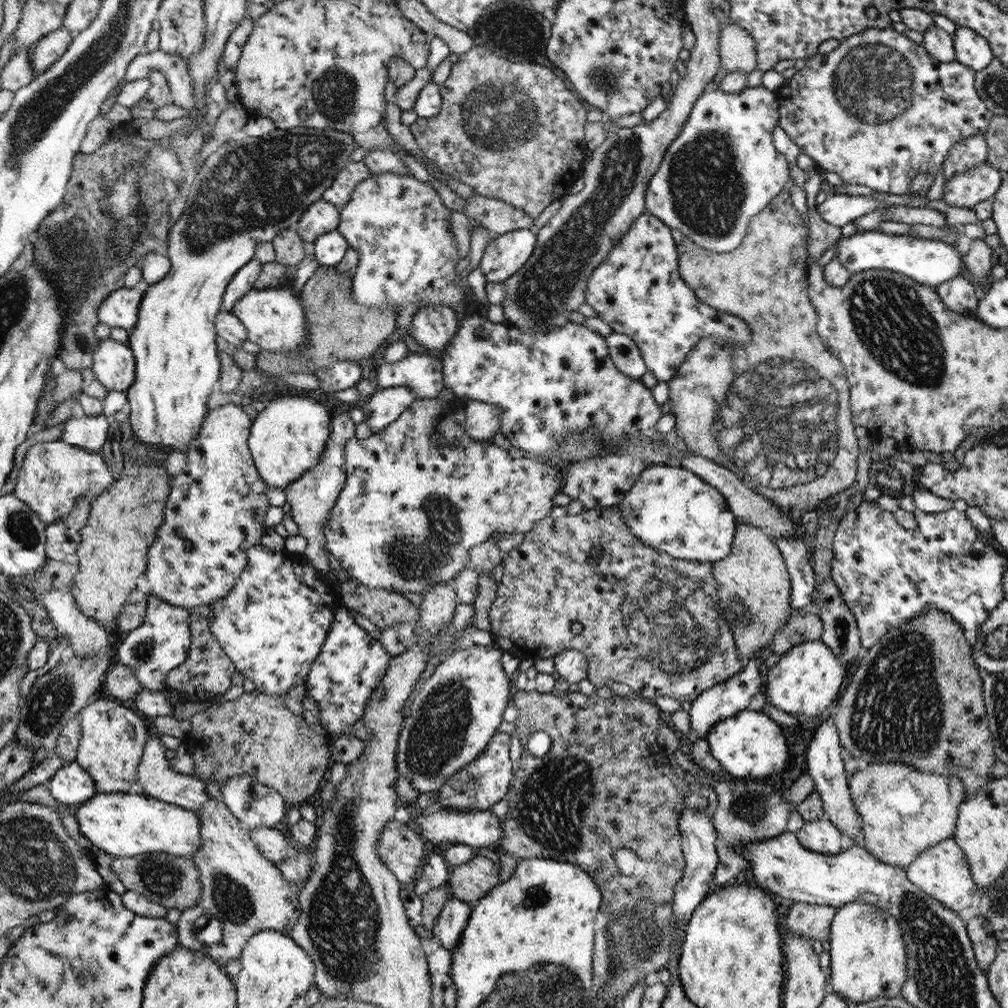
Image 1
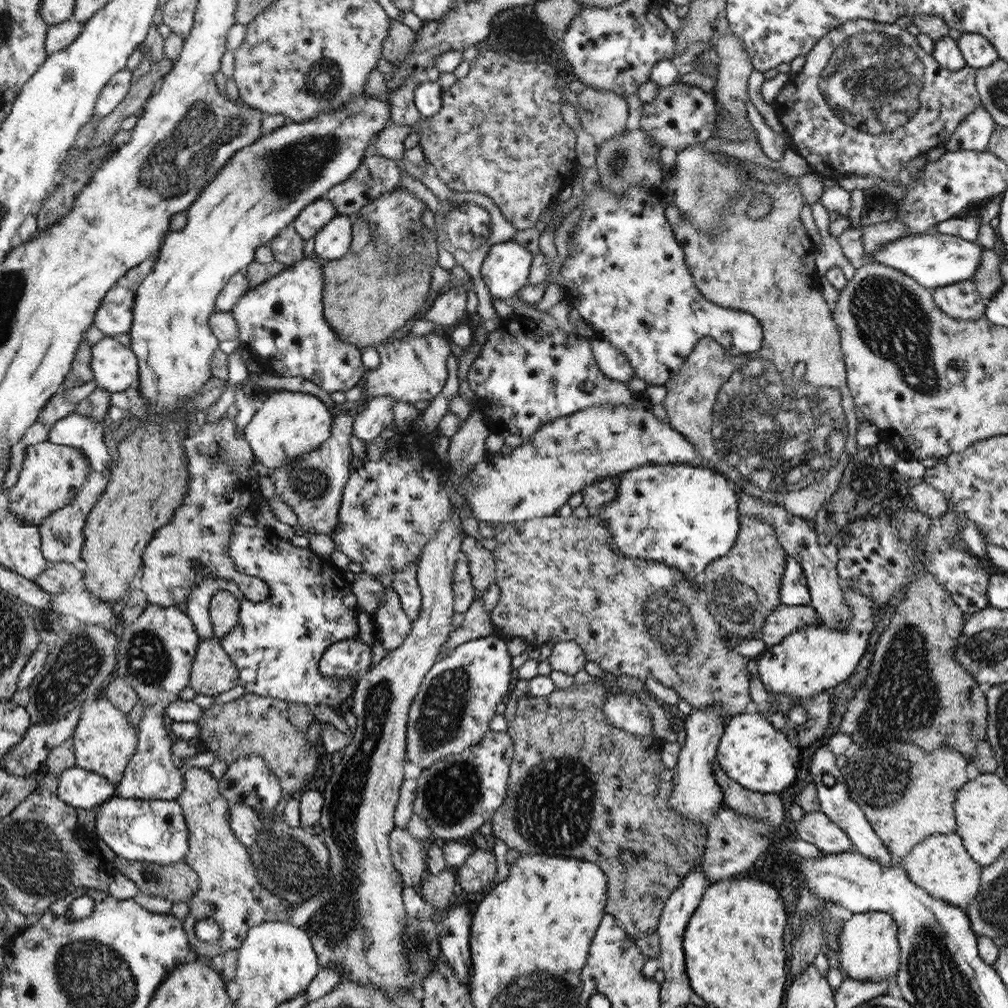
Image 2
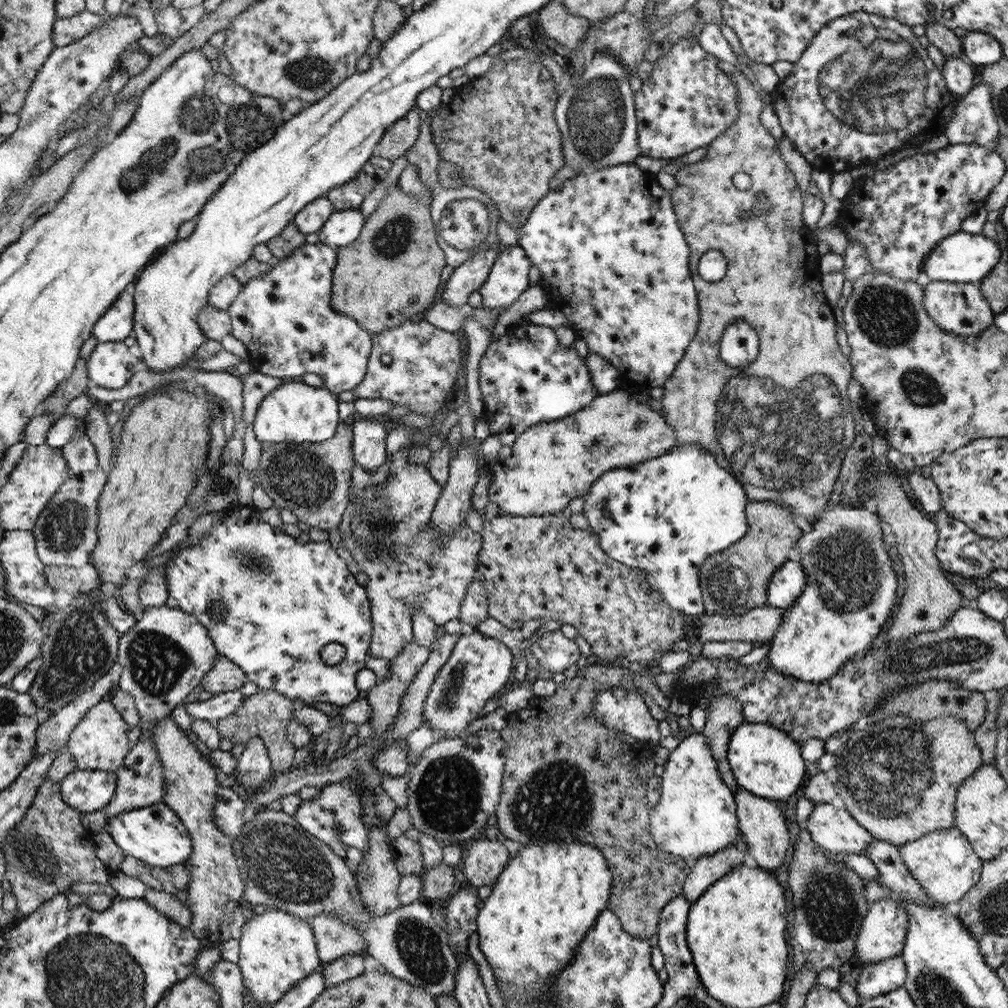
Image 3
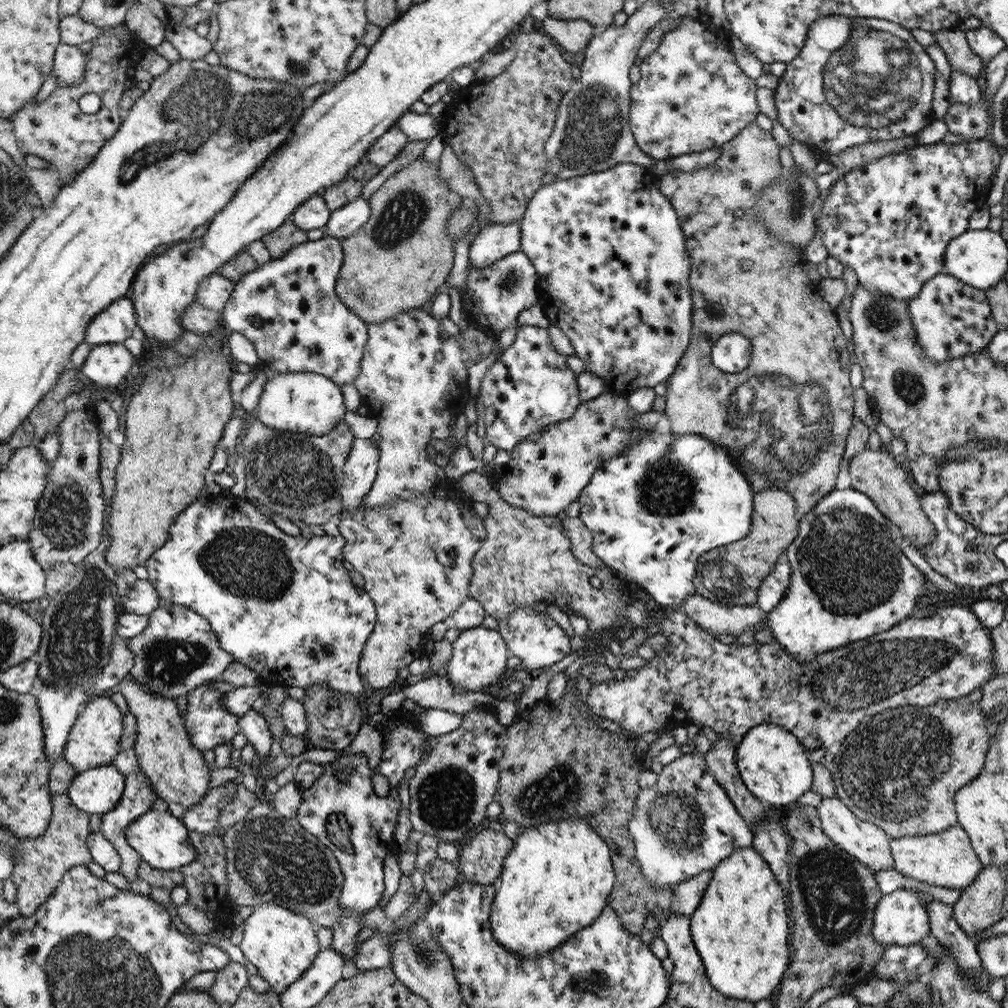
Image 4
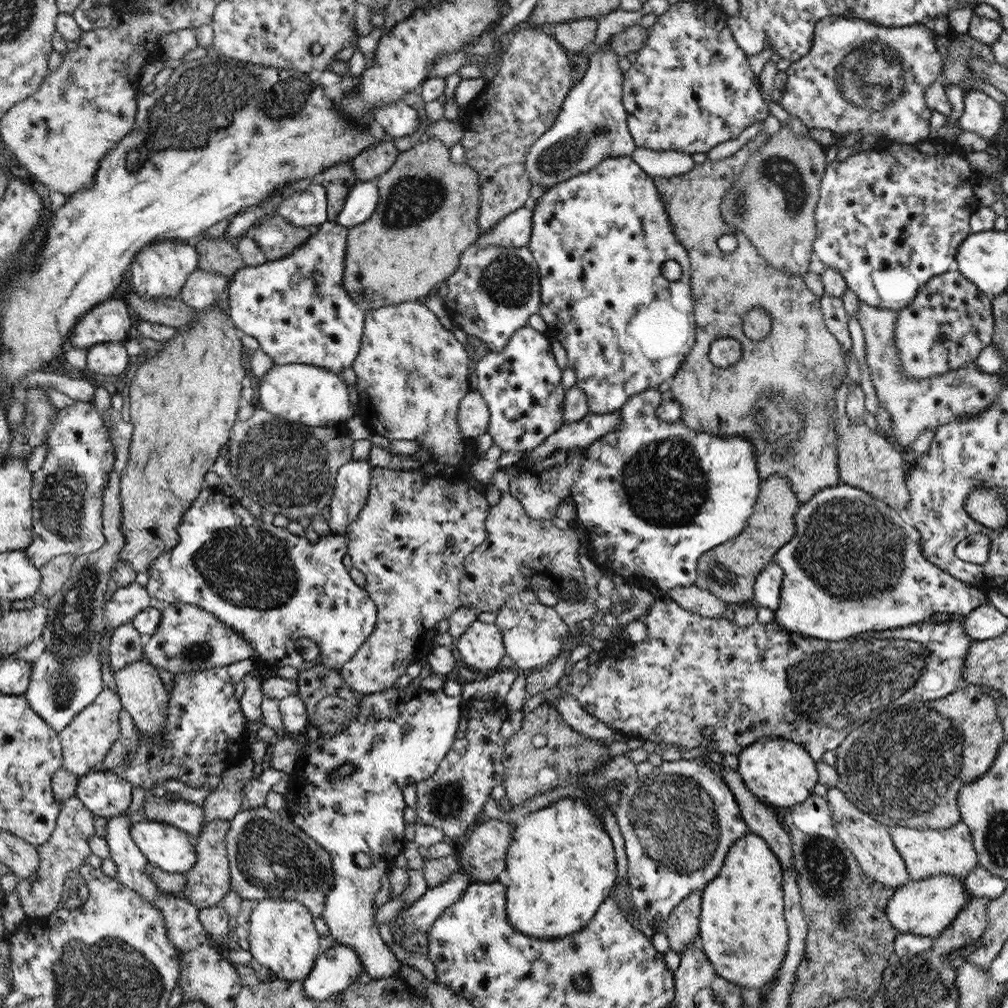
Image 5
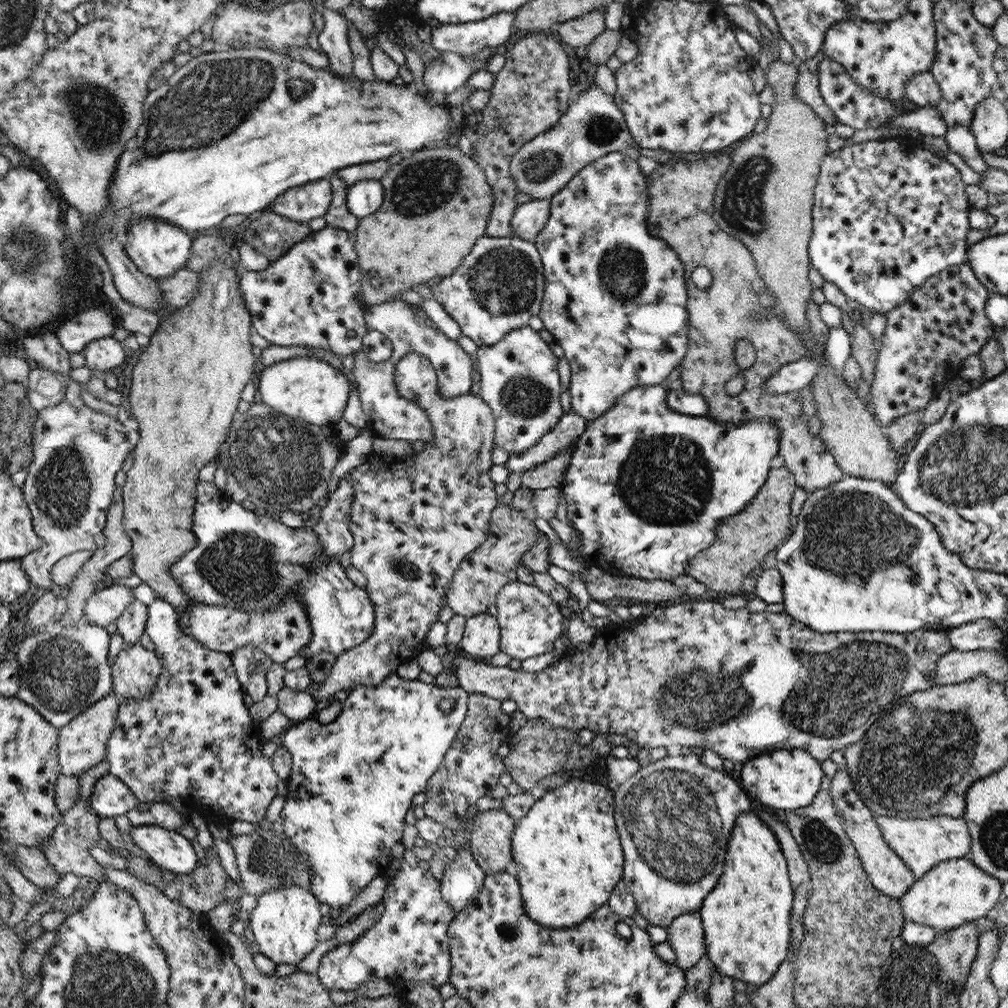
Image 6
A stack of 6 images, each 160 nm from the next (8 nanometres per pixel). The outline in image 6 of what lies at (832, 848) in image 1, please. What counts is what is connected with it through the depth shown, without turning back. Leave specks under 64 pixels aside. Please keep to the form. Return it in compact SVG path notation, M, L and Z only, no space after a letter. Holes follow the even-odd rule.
M842 765L836 776L831 778L829 793L837 813L844 820L844 830L854 841L855 848L858 848L858 855L863 861L863 868L866 869L870 882L876 890L889 896L893 901L902 900L902 896L910 890L918 878L895 849L884 840L883 831L875 820L875 814L863 803L846 766Z

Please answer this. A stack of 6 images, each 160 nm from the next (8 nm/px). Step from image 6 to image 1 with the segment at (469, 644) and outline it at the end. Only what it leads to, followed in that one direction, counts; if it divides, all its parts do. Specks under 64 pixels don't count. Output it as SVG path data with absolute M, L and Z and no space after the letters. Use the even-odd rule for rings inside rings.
M472 645L458 649L446 656L422 685L412 700L410 714L403 720L398 742L399 774L421 793L435 792L450 780L461 768L482 754L492 737L502 725L502 714L508 706L510 680L500 666L500 648L496 646Z

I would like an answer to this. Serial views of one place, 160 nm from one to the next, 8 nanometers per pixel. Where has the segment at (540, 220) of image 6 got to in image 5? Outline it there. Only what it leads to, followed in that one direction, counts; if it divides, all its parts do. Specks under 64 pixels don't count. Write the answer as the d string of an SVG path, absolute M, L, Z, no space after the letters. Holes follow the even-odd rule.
M524 205L518 211L511 212L504 220L490 231L482 232L475 245L478 248L491 246L526 247L532 232L532 205Z

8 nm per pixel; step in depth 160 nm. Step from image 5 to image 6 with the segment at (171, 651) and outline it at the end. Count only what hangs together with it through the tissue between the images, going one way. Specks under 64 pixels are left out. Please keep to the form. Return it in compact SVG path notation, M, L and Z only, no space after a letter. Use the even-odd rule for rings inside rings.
M297 594L285 595L274 610L247 612L242 608L230 608L227 605L205 605L197 603L190 611L178 611L183 629L190 632L204 648L232 655L239 648L249 644L267 654L274 663L284 663L296 654L302 654L314 640L310 616L299 602Z

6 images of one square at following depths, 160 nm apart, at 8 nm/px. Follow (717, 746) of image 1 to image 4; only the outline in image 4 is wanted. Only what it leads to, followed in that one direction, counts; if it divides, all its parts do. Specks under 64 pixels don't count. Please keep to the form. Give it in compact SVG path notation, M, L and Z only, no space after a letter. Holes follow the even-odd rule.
M768 723L752 727L736 749L735 760L743 783L768 807L790 805L813 786L812 766L804 748L795 733L786 728Z

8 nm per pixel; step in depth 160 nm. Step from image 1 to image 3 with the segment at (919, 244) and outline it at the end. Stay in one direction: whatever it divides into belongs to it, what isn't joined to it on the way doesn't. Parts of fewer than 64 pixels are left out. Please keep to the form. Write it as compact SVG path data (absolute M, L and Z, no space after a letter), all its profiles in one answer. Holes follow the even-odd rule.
M955 232L940 242L939 246L927 256L923 264L923 281L940 280L951 283L979 284L994 272L1000 260L1000 247L996 239L990 239L982 234Z

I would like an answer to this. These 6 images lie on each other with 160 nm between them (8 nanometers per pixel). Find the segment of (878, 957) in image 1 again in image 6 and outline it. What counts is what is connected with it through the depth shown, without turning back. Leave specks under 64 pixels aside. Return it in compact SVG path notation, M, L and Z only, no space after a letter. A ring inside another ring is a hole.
M970 859L947 860L918 878L898 902L907 922L930 926L936 932L946 932L992 915L1003 899L1002 894L1003 882Z

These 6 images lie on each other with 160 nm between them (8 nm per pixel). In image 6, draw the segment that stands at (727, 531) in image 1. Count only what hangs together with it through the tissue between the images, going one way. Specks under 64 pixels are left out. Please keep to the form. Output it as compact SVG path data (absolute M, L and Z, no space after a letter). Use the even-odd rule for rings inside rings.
M663 385L636 387L628 391L622 399L618 399L614 407L610 407L602 416L588 421L583 435L572 444L571 458L563 474L560 485L566 502L566 515L577 530L581 540L580 558L588 566L598 566L604 573L618 573L644 580L664 580L672 582L677 576L684 575L691 561L701 551L715 545L718 527L724 518L738 515L763 489L771 472L770 462L780 452L780 426L774 421L762 419L742 424L716 422L711 417L688 416L687 413L676 412L668 405L668 388Z

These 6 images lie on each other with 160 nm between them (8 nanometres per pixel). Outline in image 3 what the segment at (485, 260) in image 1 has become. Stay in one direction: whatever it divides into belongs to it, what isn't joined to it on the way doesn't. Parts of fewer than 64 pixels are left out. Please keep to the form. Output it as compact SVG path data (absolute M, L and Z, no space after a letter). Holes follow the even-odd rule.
M518 245L500 247L486 282L477 290L486 309L506 309L533 282L533 267L527 252Z

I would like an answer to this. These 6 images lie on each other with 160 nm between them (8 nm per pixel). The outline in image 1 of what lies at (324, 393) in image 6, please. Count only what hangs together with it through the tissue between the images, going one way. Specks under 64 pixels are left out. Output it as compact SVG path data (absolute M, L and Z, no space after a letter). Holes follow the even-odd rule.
M282 396L267 402L265 408L259 412L259 415L255 418L255 420L253 420L250 435L250 448L252 454L255 454L256 469L259 470L259 475L263 477L263 480L268 482L268 487L278 487L282 490L286 490L288 485L295 483L296 479L299 479L302 475L306 474L306 472L319 463L319 460L322 458L322 452L325 452L324 444L326 444L328 436L331 436L330 414L328 414L328 410L326 410L321 403L318 404L315 399L312 399L311 397Z

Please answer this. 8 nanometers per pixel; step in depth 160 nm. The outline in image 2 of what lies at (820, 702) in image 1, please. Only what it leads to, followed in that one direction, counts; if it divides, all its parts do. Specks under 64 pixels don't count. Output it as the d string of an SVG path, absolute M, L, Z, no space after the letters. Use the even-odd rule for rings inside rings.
M841 580L843 595L853 616L851 623L845 628L831 628L817 619L816 624L807 624L800 630L789 634L776 646L768 647L764 653L757 658L758 676L765 689L778 694L787 694L795 698L812 698L831 690L844 682L858 666L864 650L868 648L868 640L872 636L874 628L874 608L872 599L860 588L855 588L849 581Z

